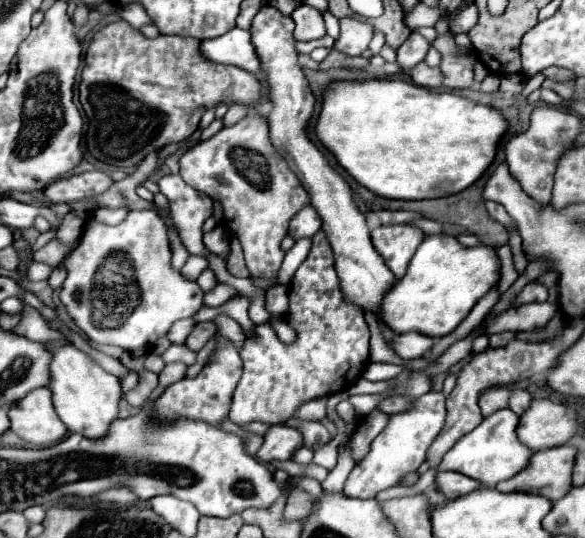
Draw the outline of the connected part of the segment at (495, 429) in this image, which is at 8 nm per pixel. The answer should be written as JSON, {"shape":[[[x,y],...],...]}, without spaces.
{"shape":[[[497,410],[491,416],[487,416],[481,426],[477,426],[473,432],[465,434],[445,456],[443,462],[437,468],[429,469],[425,474],[422,474],[415,485],[412,487],[404,487],[400,485],[393,486],[386,490],[379,492],[376,496],[378,501],[386,501],[390,498],[404,497],[408,495],[416,495],[424,492],[427,488],[431,487],[435,482],[435,476],[438,472],[443,470],[455,470],[461,472],[469,478],[479,480],[485,488],[495,488],[497,482],[501,480],[509,480],[515,474],[519,474],[523,468],[527,468],[533,450],[523,446],[517,438],[517,426],[519,426],[519,416],[509,410]]]}

